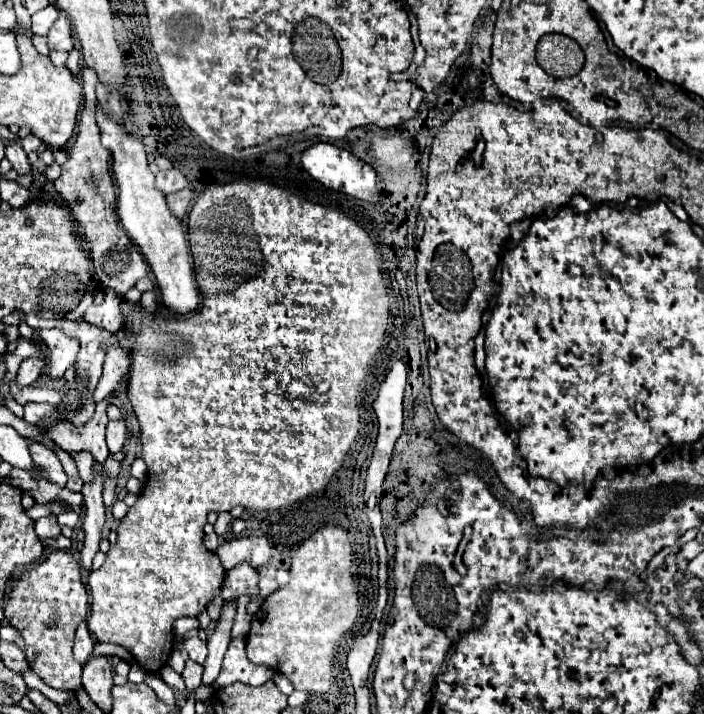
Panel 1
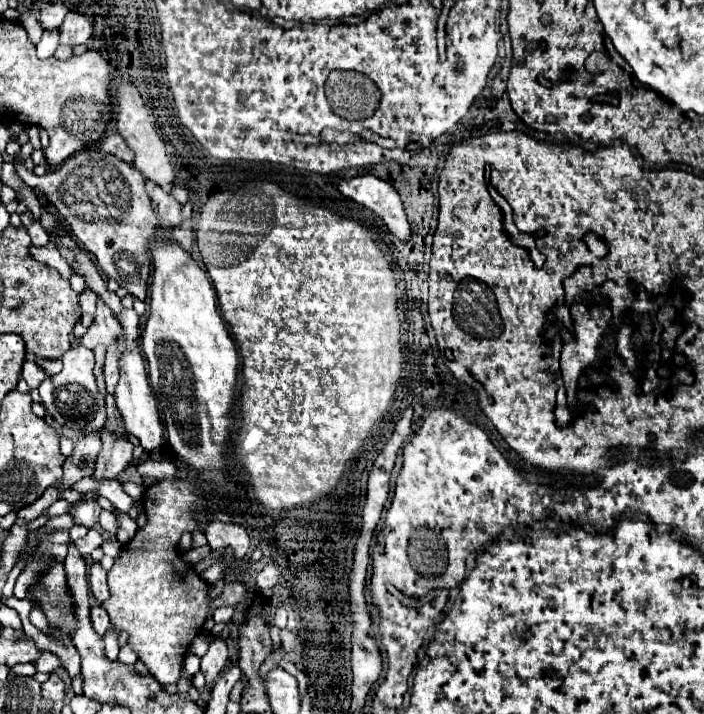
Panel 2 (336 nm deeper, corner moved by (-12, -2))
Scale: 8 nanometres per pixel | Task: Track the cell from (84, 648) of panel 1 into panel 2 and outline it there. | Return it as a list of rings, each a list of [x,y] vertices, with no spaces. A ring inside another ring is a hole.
[[[94,605],[94,607],[92,607],[92,625],[94,625],[94,629],[96,629],[96,633],[98,633],[100,637],[110,629],[108,613],[106,613],[100,605]]]

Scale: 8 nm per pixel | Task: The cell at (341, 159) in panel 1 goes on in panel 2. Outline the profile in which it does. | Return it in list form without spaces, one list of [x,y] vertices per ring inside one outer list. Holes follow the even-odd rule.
[[[358,175],[352,179],[342,179],[338,185],[344,197],[354,199],[356,203],[372,209],[378,217],[384,219],[388,229],[402,241],[410,237],[410,225],[396,189],[374,175]]]

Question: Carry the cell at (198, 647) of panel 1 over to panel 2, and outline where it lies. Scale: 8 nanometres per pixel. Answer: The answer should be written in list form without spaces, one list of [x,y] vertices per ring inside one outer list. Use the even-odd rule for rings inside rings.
[[[214,639],[208,647],[208,653],[202,657],[202,665],[200,671],[204,673],[208,685],[216,681],[216,677],[222,673],[222,669],[226,667],[228,661],[228,647],[224,643],[224,639]]]

